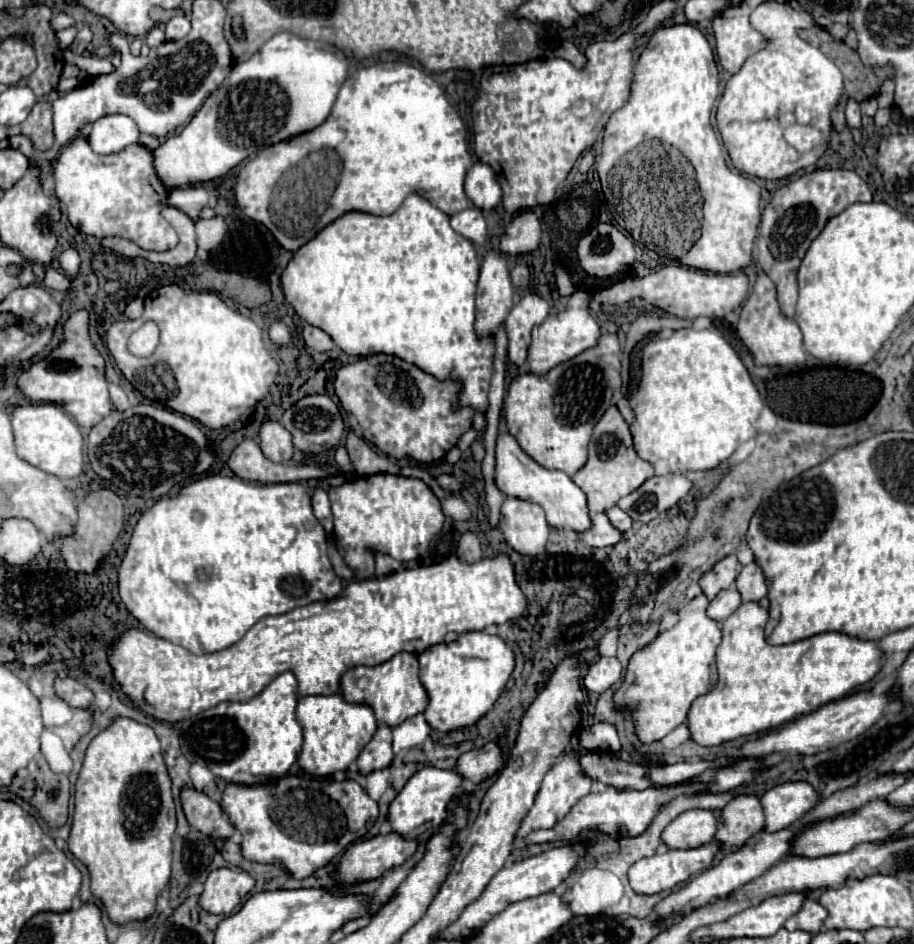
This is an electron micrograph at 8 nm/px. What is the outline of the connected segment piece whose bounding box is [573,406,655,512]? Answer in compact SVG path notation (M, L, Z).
M611 406L595 426L589 444L589 460L573 476L573 482L585 492L591 512L605 512L613 508L619 498L635 492L653 474L653 466L635 454L627 422L619 414L619 410Z

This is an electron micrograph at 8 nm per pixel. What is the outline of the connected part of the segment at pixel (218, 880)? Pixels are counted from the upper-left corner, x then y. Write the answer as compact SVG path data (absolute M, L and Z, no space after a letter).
M240 868L213 870L205 880L205 890L199 896L199 906L209 914L231 914L233 908L253 890L255 880Z

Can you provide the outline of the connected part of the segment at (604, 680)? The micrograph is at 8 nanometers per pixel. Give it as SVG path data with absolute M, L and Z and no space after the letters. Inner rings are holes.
M601 656L599 662L593 664L591 670L587 672L583 684L585 684L585 688L589 688L589 692L603 694L605 690L609 690L613 684L617 684L621 680L621 674L623 674L623 666L617 658Z

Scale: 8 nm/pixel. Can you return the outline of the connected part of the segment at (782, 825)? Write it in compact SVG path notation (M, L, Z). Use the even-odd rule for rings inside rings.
M789 782L767 790L761 796L765 814L763 830L785 830L791 822L797 822L815 806L815 798L817 794L807 782Z

